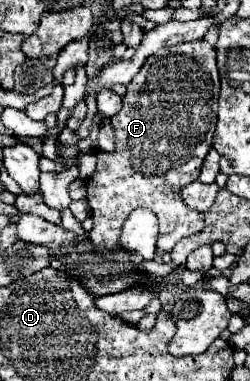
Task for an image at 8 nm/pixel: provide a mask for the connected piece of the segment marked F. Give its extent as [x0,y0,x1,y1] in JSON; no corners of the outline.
[86,41,220,255]

